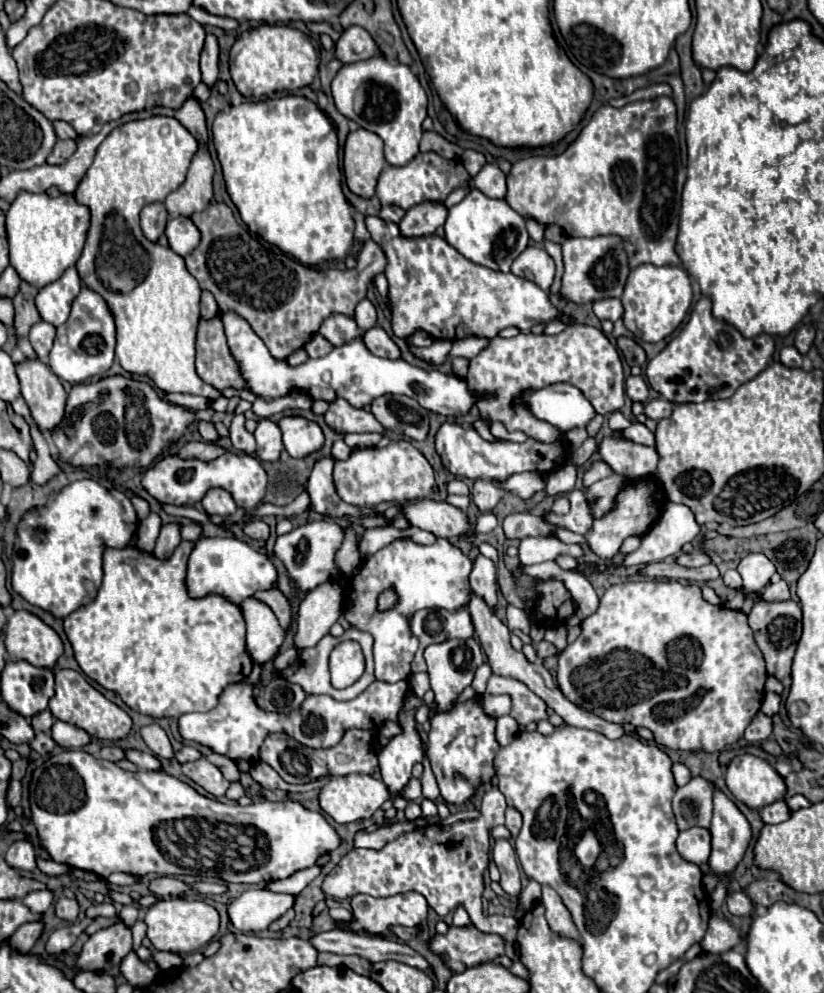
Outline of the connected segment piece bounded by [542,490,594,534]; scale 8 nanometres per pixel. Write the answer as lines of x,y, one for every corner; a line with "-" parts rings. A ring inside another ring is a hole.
572,490
568,492
570,504
572,504
572,512
566,516
556,516
554,512
544,512
542,518
546,524
554,524
554,528
566,528
570,532
578,532
578,534
586,534
590,532
590,524
594,522
594,502
586,498
586,494
582,490

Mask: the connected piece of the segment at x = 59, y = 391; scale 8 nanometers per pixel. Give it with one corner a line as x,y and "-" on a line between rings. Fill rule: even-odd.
24,360
16,364
22,396
32,412
32,420
42,432
54,432
62,424
66,408
66,390
54,372
40,360

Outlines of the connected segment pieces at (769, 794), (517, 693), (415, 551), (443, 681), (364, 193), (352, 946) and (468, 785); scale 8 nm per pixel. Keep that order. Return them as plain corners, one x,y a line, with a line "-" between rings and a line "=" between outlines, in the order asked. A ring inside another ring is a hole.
742,754
730,760
726,770
726,786
736,800
748,808
762,808
784,798
786,786
782,776
762,758
=
490,676
488,686
486,686
486,694
508,694
508,696
512,696
512,712
510,714
522,726
526,726
530,722
548,720
546,702
540,696
536,696
534,692
530,692
530,688
526,688
526,684
522,684
520,680
=
438,538
432,546
420,546
420,544
410,542
410,540
396,540
396,542
388,544
386,548
378,550
374,556
370,556
364,562
362,572
352,580
352,590
346,596
344,616
346,616
346,620
354,628
370,632
374,636
374,660
376,660
376,678
378,680
398,682
398,680
406,680
410,676
410,662
412,662
412,656
416,652
416,638
410,634
410,628
408,628
410,614
420,610
420,608
448,608
448,610
456,610
460,606
466,606
468,594
470,594
470,584
468,584
470,568
472,568
470,558
464,556
446,538
-
390,586
396,588
396,592
400,596
400,604
396,606
396,610
378,612
376,610
376,598
378,598
378,594
382,590
386,590
=
466,638
466,640
444,640
442,644
430,644
424,650
424,658
428,664
428,676
430,676
430,686
436,694
436,702
440,708
448,708
454,698
466,688
470,686
476,668
484,662
484,652
480,648
480,644
476,642
476,638
=
364,128
350,132
344,146
346,186
360,198
372,198
378,176
386,166
382,140
=
328,930
310,936
308,940
318,952
334,952
334,954
358,954
370,962
380,962
380,960
396,960
404,962
408,966
416,966
424,970
426,974
432,976
432,968
420,956
416,950
412,950
404,942
394,942
394,940
384,940
378,936
368,936
368,934
350,934
346,930
=
466,700
462,704
454,704
454,708
448,708
446,712
434,714
428,736
428,758
440,796
446,804
466,804
480,784
490,784
496,776
494,756
500,750
496,740
496,718
488,716
478,700

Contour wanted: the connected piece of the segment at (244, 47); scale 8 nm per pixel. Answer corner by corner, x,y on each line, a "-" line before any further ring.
260,24
238,36
230,50
230,74
238,92
246,98
272,96
280,90
298,90
308,86
318,74
320,58
308,36
292,26

